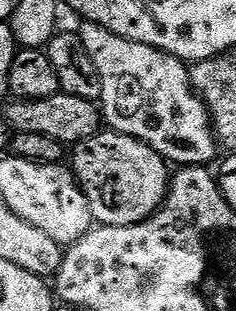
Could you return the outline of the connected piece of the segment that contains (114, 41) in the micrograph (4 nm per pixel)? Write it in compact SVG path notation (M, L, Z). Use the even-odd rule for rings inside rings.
M83 21L81 25L84 48L100 72L100 109L105 125L111 131L139 138L167 163L175 162L175 167L209 167L216 147L214 123L190 83L187 63L155 46L124 40L95 22Z

